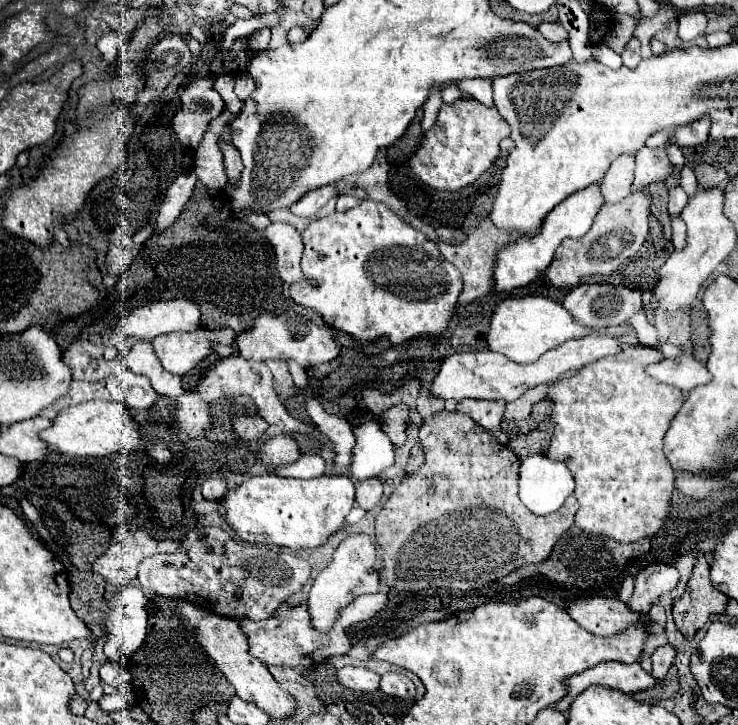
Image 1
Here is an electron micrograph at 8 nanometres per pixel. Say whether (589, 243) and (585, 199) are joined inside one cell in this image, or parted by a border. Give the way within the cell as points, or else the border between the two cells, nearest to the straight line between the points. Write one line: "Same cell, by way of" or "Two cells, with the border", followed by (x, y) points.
Two cells, with the border (543, 276), (546, 268), (551, 264), (558, 246), (566, 238), (581, 238), (584, 236), (592, 227), (600, 208), (606, 202)

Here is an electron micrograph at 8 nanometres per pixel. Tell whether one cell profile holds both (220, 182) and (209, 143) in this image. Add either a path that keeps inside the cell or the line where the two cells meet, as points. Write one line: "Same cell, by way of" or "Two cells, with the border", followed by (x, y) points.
Same cell, by way of (215, 163)

